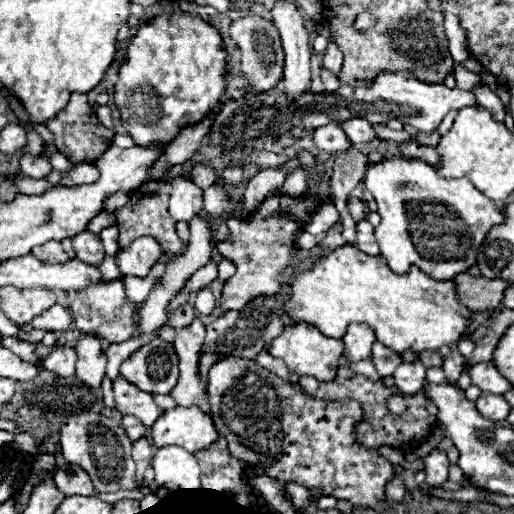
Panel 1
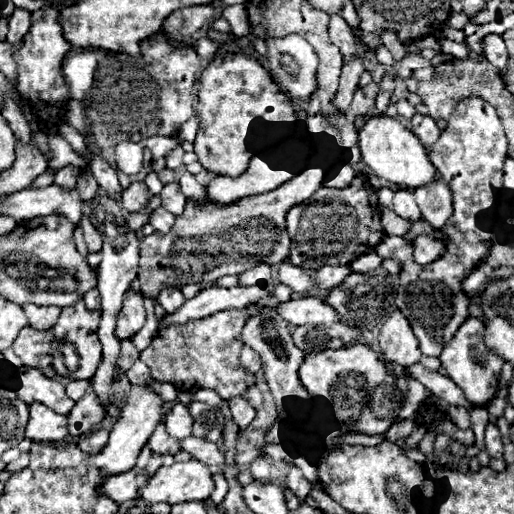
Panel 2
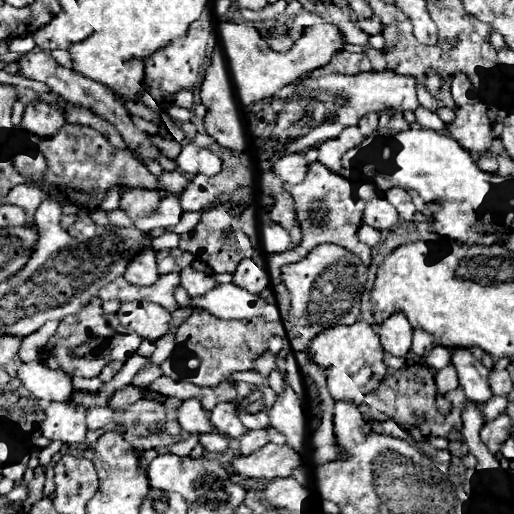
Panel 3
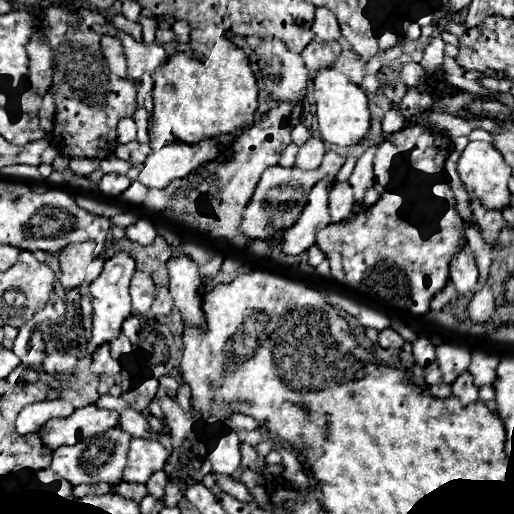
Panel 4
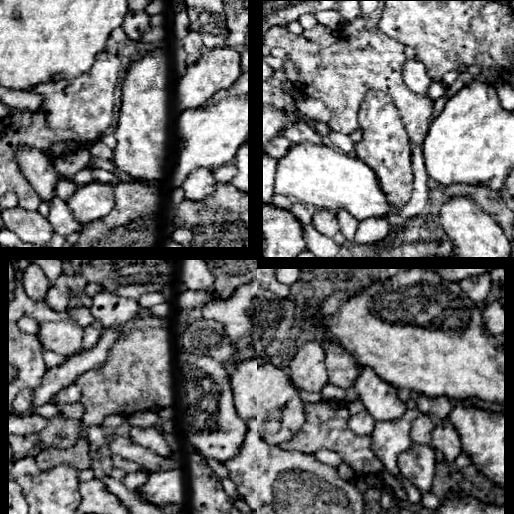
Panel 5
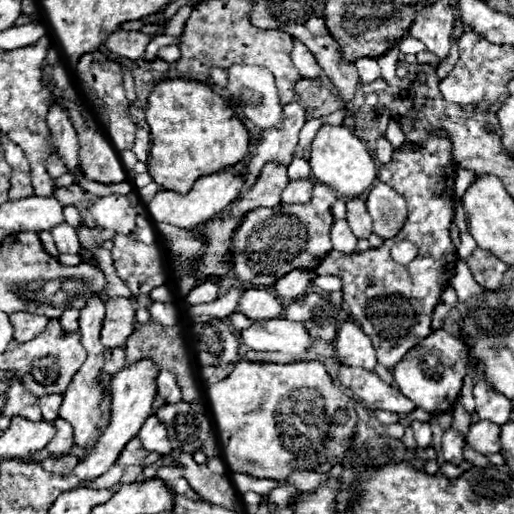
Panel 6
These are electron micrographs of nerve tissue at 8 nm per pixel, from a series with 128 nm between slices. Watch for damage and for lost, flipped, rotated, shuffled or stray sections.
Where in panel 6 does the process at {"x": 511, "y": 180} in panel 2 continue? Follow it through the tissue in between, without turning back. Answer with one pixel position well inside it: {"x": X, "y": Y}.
{"x": 464, "y": 178}

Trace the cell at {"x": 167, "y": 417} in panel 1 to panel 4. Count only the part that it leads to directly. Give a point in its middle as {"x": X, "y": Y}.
{"x": 90, "y": 422}

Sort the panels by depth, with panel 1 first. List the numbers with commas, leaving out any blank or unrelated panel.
1, 3, 5, 2, 6, 4

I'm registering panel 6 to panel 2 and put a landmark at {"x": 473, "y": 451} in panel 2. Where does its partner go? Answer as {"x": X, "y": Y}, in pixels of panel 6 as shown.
{"x": 429, "y": 468}

